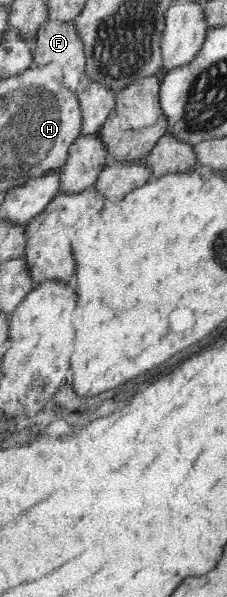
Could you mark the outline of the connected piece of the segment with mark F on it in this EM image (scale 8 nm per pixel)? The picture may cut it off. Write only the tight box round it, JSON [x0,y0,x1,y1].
[34,20,86,89]

